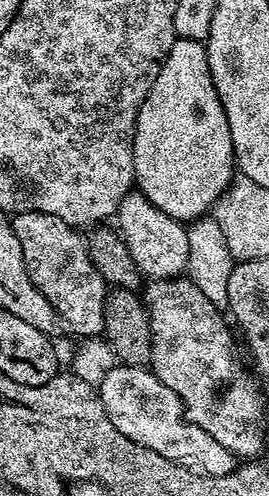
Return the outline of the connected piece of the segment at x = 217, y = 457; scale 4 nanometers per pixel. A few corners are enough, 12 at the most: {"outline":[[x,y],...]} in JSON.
{"outline":[[115,364],[97,384],[120,435],[202,477],[235,455],[186,420],[149,368]]}

